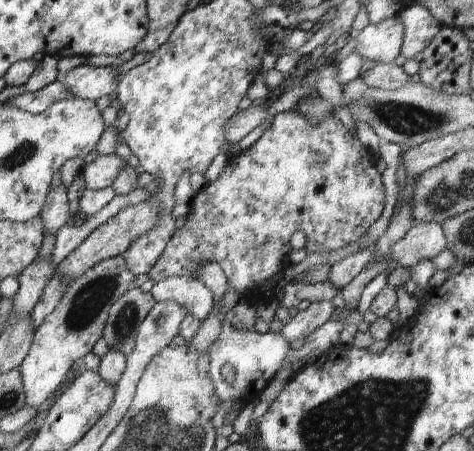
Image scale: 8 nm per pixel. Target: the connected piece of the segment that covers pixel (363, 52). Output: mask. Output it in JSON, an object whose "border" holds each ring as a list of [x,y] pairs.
{"border":[[[397,17],[369,24],[355,38],[355,54],[366,62],[394,63],[403,45],[403,26]]]}

